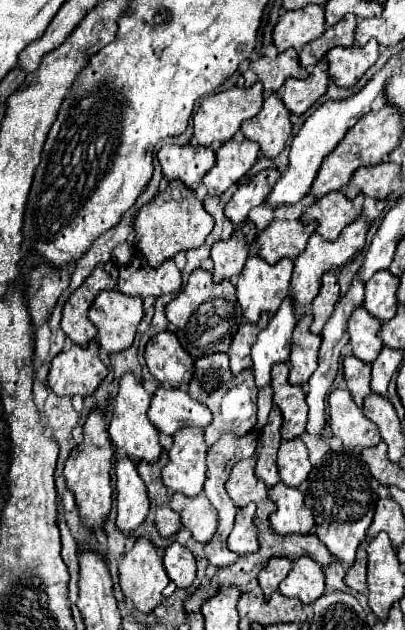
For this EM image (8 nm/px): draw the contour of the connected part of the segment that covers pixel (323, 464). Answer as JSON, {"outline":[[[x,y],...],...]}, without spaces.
{"outline":[[[329,451],[317,465],[313,465],[307,479],[305,505],[315,517],[317,537],[339,563],[351,565],[355,561],[355,551],[367,537],[367,529],[373,521],[377,487],[379,481],[369,473],[369,467],[361,461],[357,451]]]}

